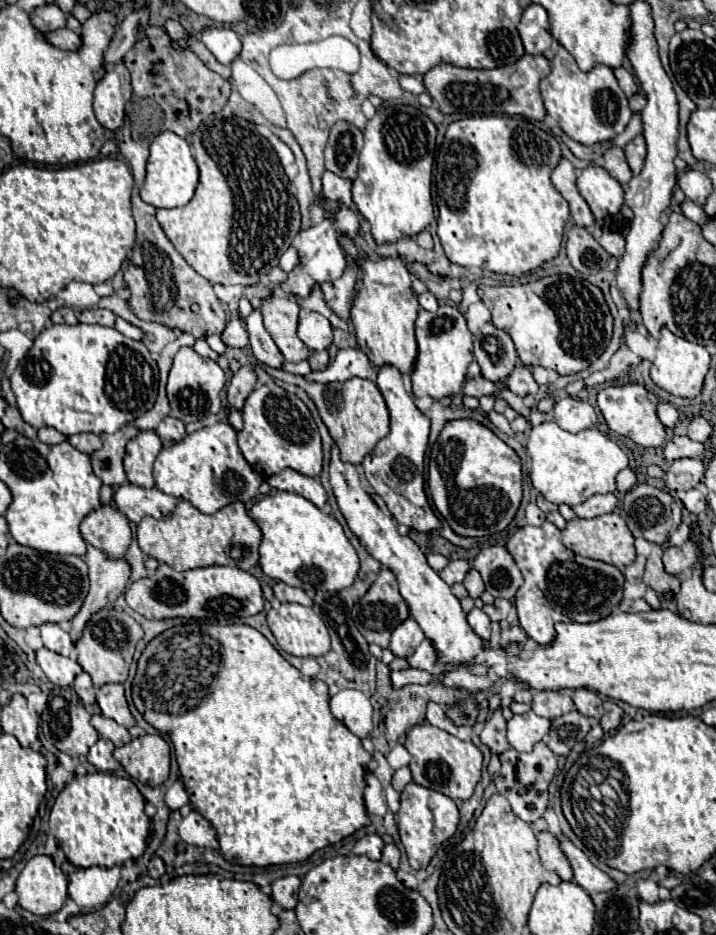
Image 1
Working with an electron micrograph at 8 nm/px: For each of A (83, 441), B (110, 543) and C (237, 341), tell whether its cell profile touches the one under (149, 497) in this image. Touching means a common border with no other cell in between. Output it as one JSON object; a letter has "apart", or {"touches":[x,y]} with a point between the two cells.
{"A":"apart","B":{"touches":[120,511]},"C":"apart"}

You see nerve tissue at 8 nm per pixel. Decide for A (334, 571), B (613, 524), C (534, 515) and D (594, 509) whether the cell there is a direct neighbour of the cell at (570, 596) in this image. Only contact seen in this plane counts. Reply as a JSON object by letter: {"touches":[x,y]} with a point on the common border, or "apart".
{"A":"apart","B":{"touches":[586,557]},"C":{"touches":[536,525]},"D":"apart"}

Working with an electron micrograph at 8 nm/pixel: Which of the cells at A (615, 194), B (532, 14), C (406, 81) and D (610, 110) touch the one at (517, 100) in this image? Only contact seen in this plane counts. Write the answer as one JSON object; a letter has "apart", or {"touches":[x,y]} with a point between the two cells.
{"A":"apart","B":{"touches":[533,54]},"C":{"touches":[423,84]},"D":{"touches":[539,87]}}

